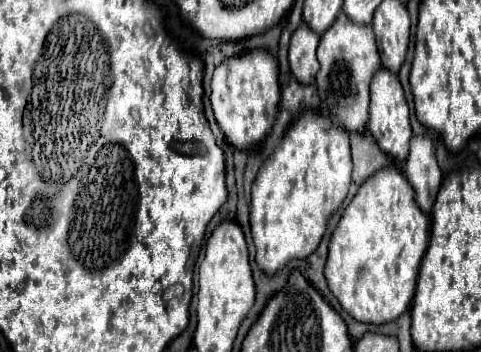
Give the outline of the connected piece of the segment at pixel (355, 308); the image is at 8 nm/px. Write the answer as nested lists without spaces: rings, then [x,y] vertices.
[[[393,164],[383,170],[377,170],[357,190],[355,198],[345,208],[331,236],[329,256],[325,264],[325,278],[327,278],[329,290],[355,320],[369,322],[369,324],[393,322],[411,306],[415,282],[417,282],[417,268],[421,264],[421,256],[427,250],[427,244],[429,244],[429,220],[415,204],[413,188],[409,186],[401,168]]]

